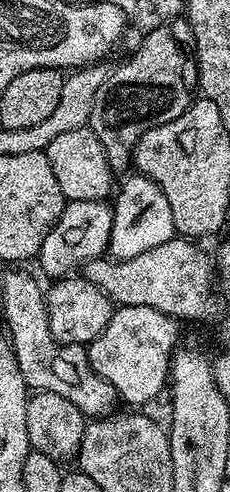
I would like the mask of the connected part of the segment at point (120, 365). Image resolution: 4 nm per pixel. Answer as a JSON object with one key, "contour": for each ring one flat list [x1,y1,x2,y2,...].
{"contour":[[122,307,114,310,111,321,99,333,99,337,88,344,89,364,99,377,106,380,117,390,118,396,129,403,149,403,161,390,166,390,169,379,169,365,173,358,175,348,178,346,177,327,178,320,170,315,163,315,146,307]]}

